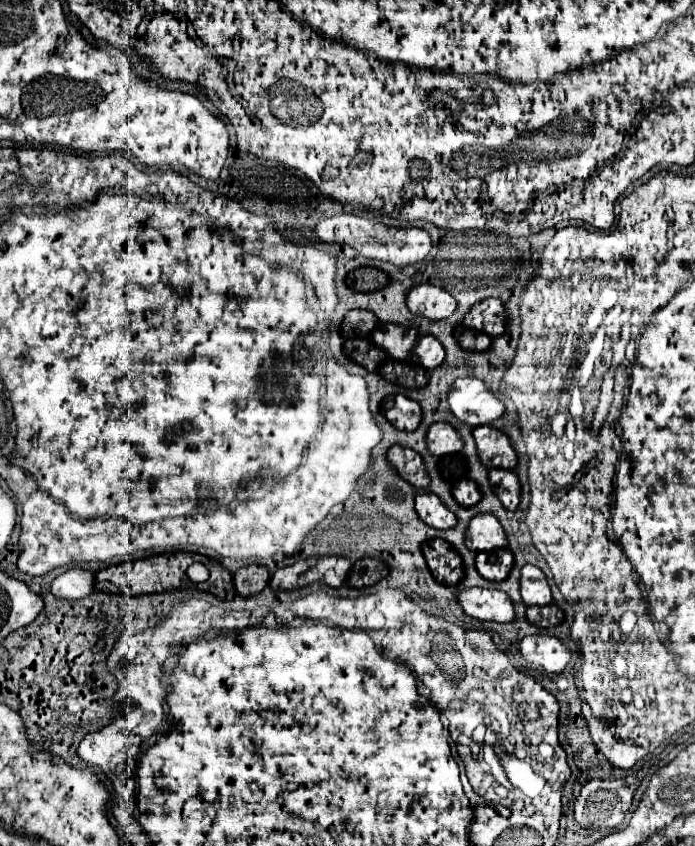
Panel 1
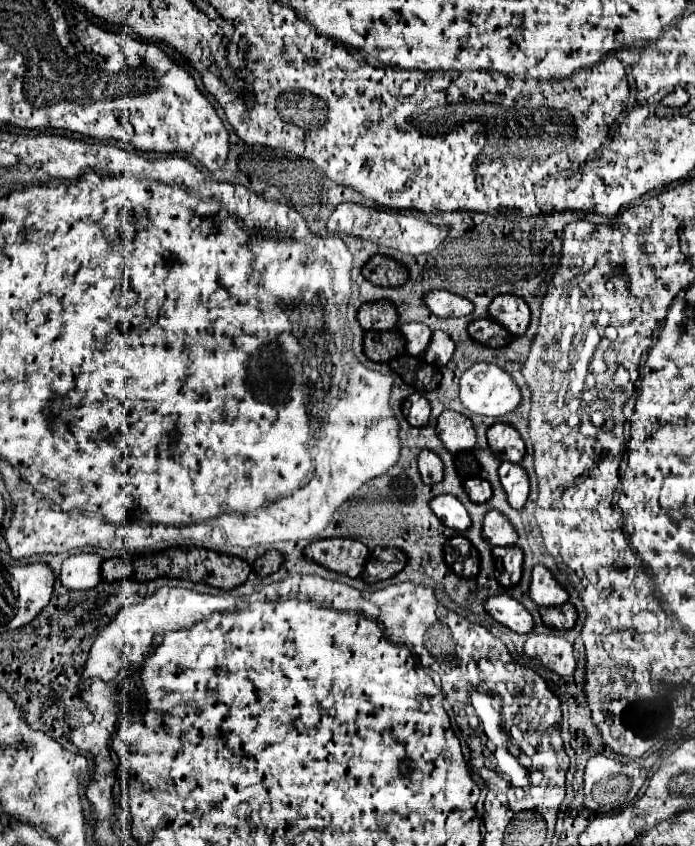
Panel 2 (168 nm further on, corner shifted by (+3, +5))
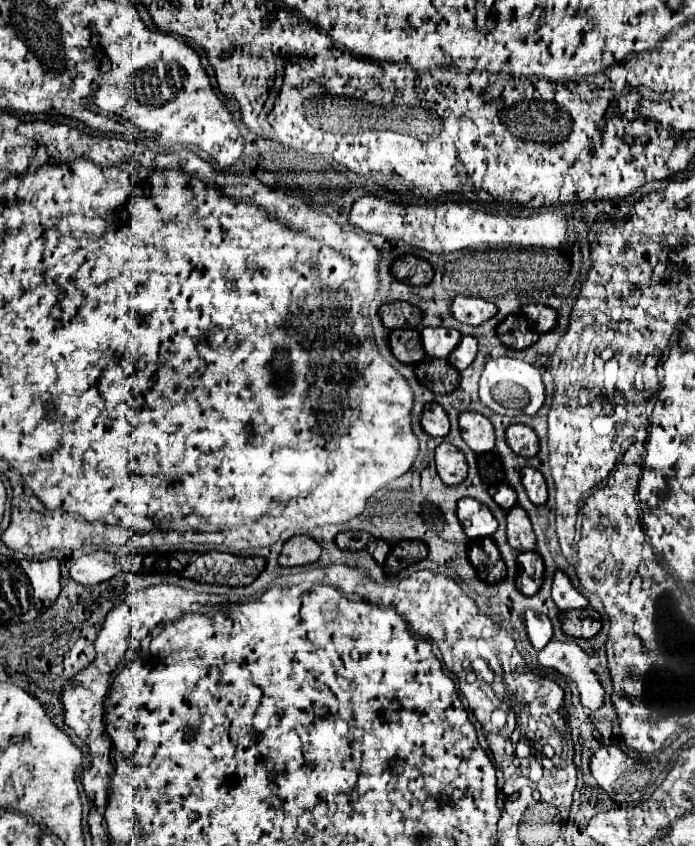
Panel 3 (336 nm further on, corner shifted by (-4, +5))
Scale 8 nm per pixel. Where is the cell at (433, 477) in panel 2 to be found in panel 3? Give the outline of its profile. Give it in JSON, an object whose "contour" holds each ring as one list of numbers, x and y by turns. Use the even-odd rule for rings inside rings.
{"contour":[[441,442,435,448,435,464,437,474,445,484,461,484,467,476,467,462,459,448,449,446,447,442]]}

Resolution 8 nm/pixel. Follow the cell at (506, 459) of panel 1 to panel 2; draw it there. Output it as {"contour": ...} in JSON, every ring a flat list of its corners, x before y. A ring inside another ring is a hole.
{"contour":[[494,424,488,430,488,446,494,452,498,460,508,460,508,462,522,462,524,458,524,440,520,438,518,430,510,424]]}

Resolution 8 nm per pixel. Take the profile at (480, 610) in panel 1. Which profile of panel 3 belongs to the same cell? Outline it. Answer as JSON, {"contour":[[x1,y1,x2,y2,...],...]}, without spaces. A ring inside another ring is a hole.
{"contour":[[525,610,523,612,523,622,529,634,529,640,535,650,541,650,551,638,553,638,553,626,551,620,545,614,539,614,535,610]]}

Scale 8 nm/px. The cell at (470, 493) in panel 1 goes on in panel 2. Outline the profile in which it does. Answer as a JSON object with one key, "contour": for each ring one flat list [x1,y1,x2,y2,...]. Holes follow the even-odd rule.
{"contour":[[472,478,472,480,466,480,464,482,464,488,470,496,472,502,478,502,478,504,484,504,492,498,492,486,488,480,482,480,482,478]]}

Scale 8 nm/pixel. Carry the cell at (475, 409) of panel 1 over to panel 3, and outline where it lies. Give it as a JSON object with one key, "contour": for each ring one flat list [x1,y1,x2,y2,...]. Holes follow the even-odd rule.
{"contour":[[515,358,489,360,479,380,479,398,481,398,481,404,485,404,497,414,503,414,503,416,531,414,533,416,537,414,537,410,543,406,543,400,545,400,541,372,535,366,523,360,515,360]]}

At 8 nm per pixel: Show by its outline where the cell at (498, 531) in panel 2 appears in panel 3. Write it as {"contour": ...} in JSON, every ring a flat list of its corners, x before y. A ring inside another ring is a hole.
{"contour":[[521,506,507,510,507,542,515,550,535,550,535,534,531,522]]}

